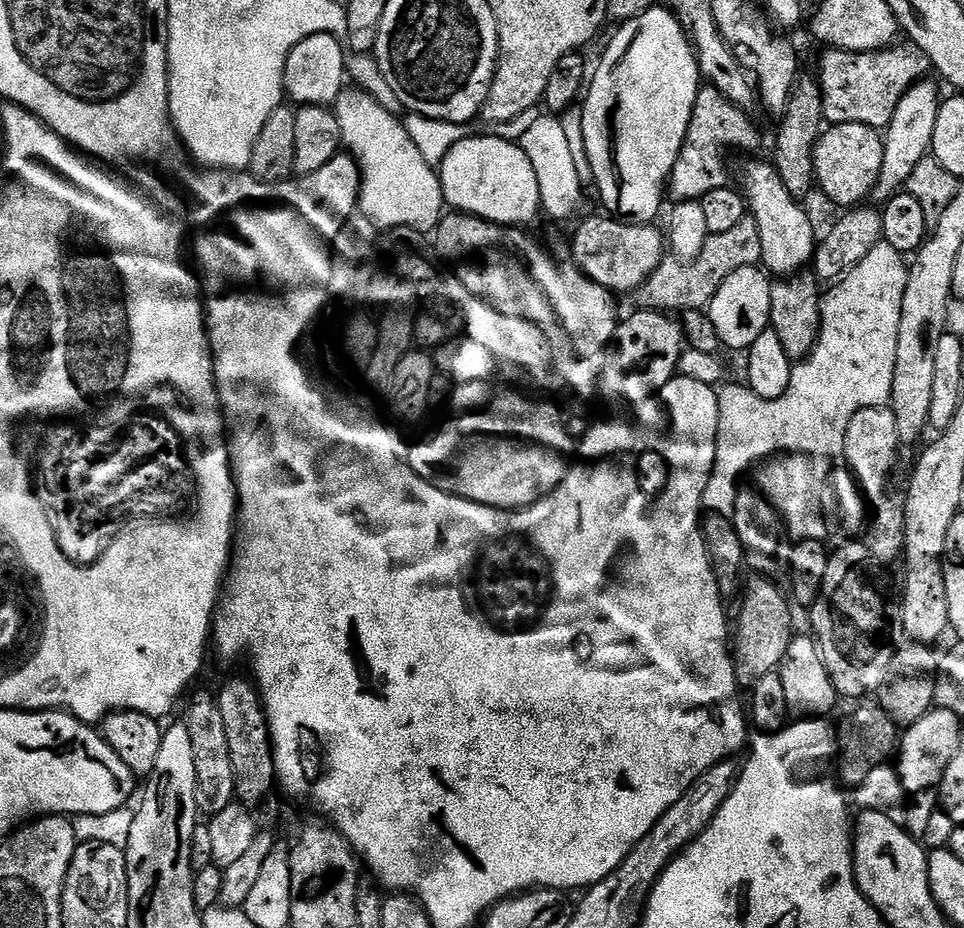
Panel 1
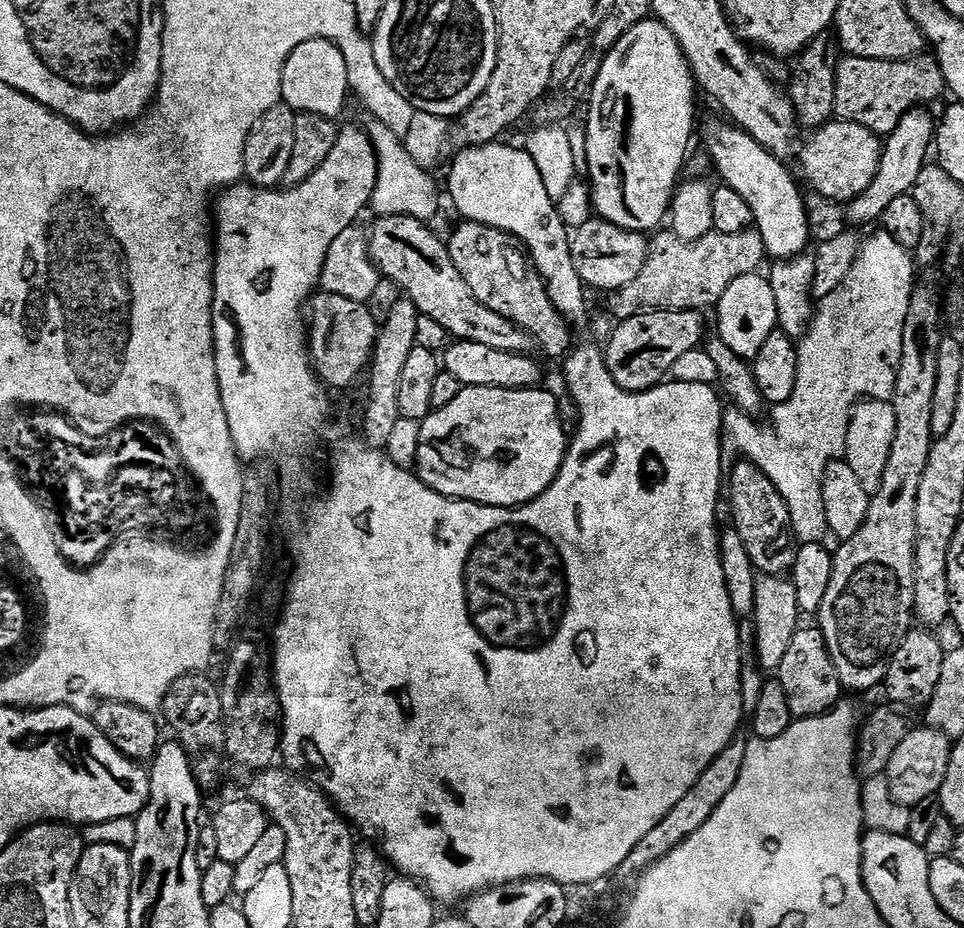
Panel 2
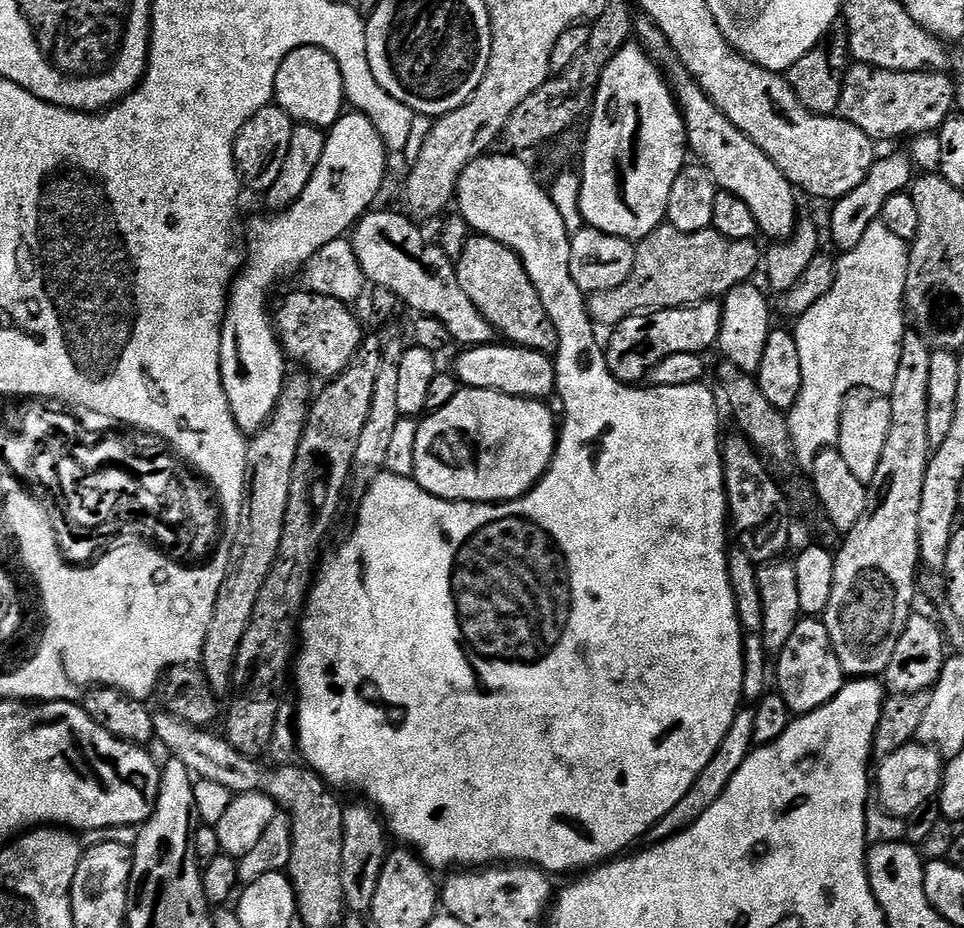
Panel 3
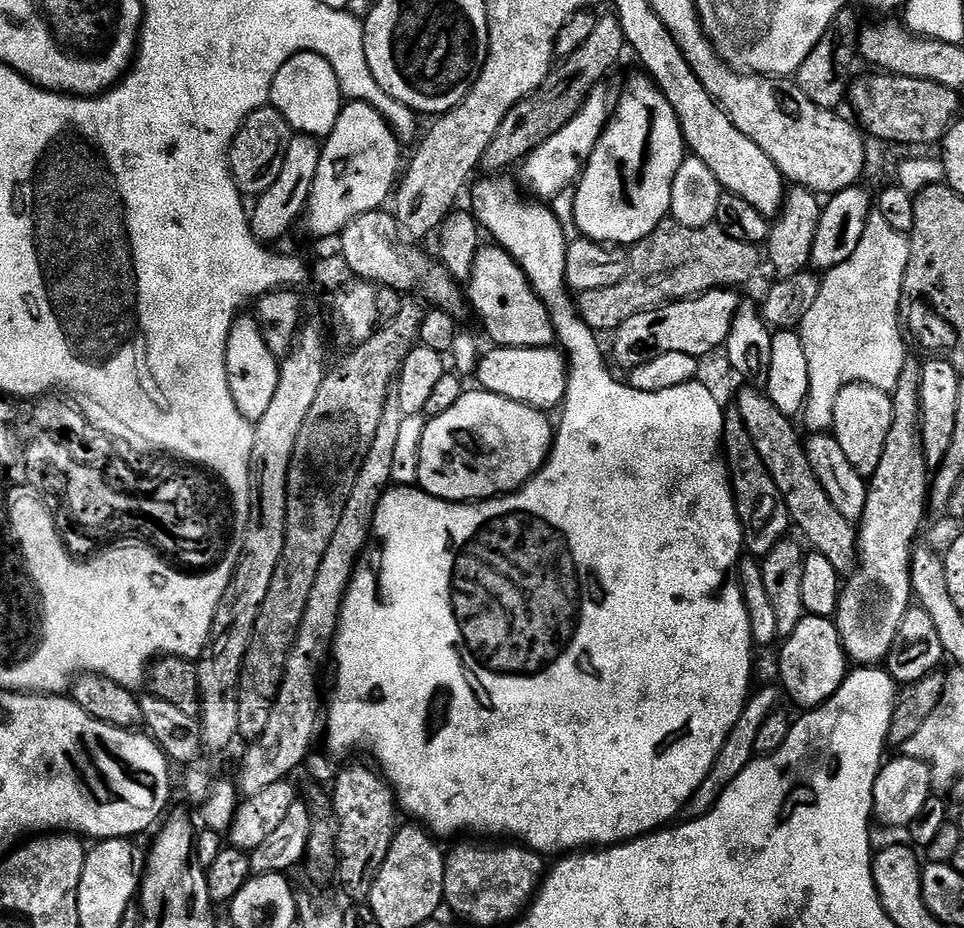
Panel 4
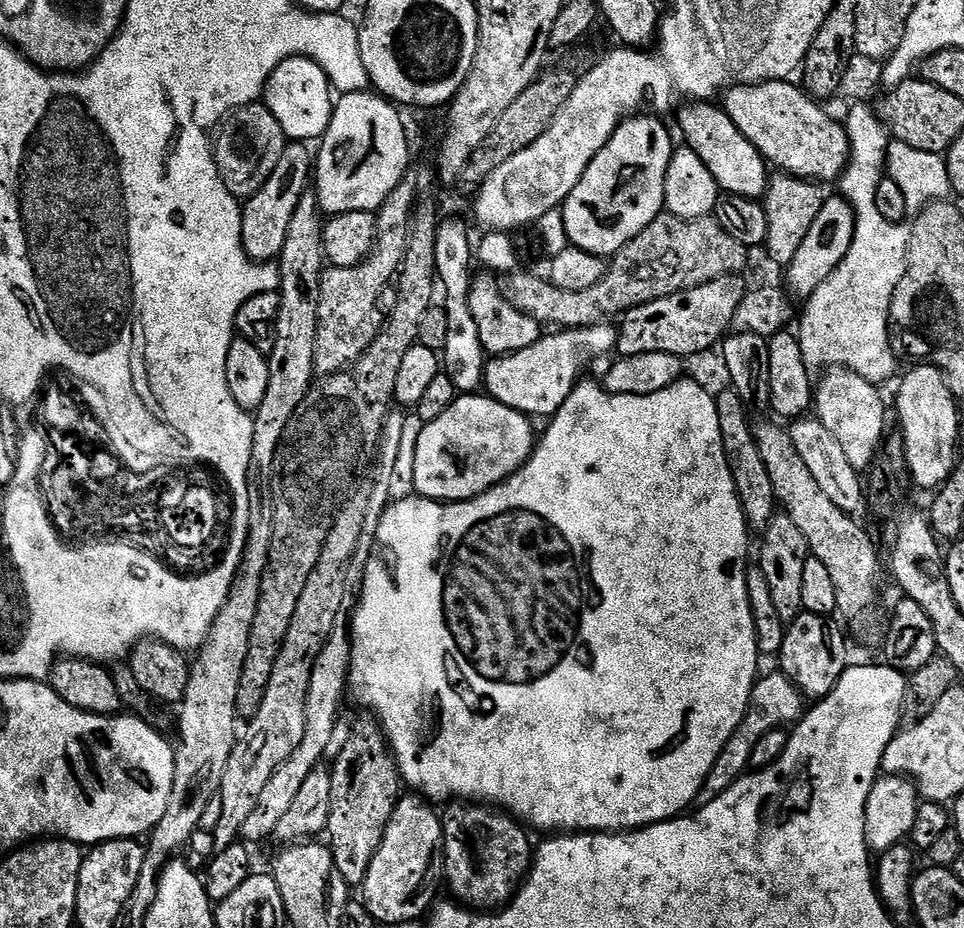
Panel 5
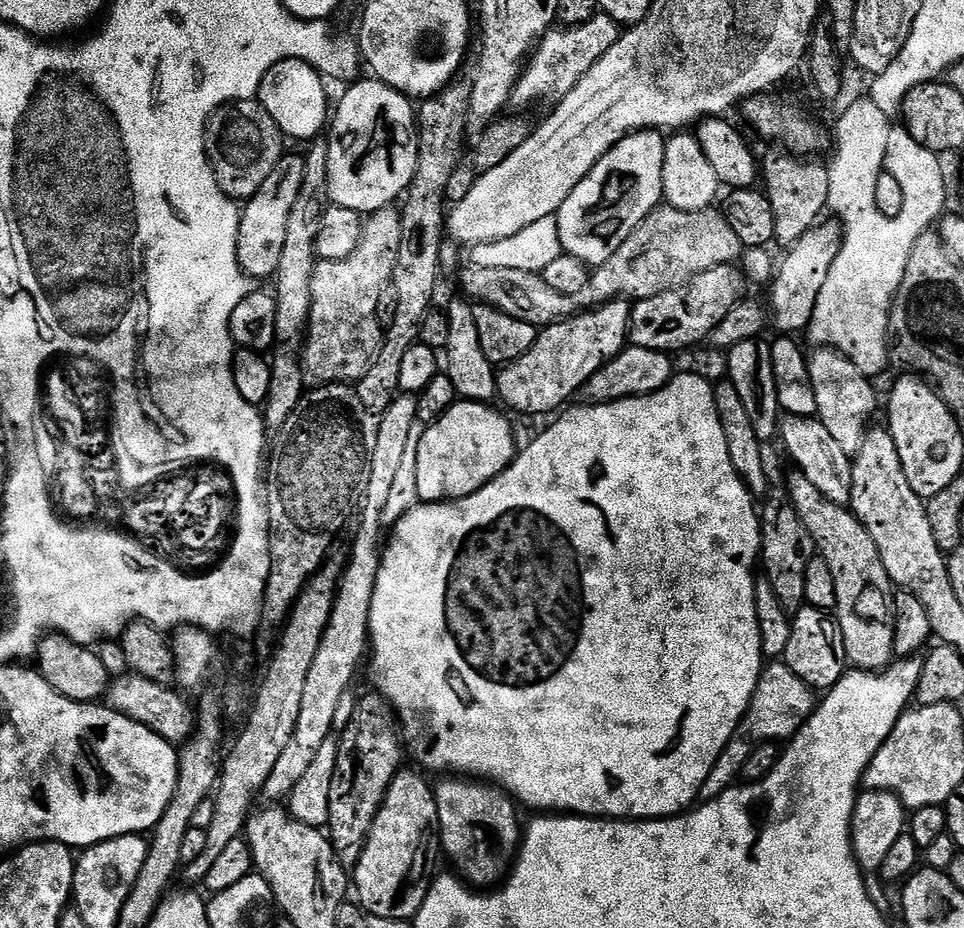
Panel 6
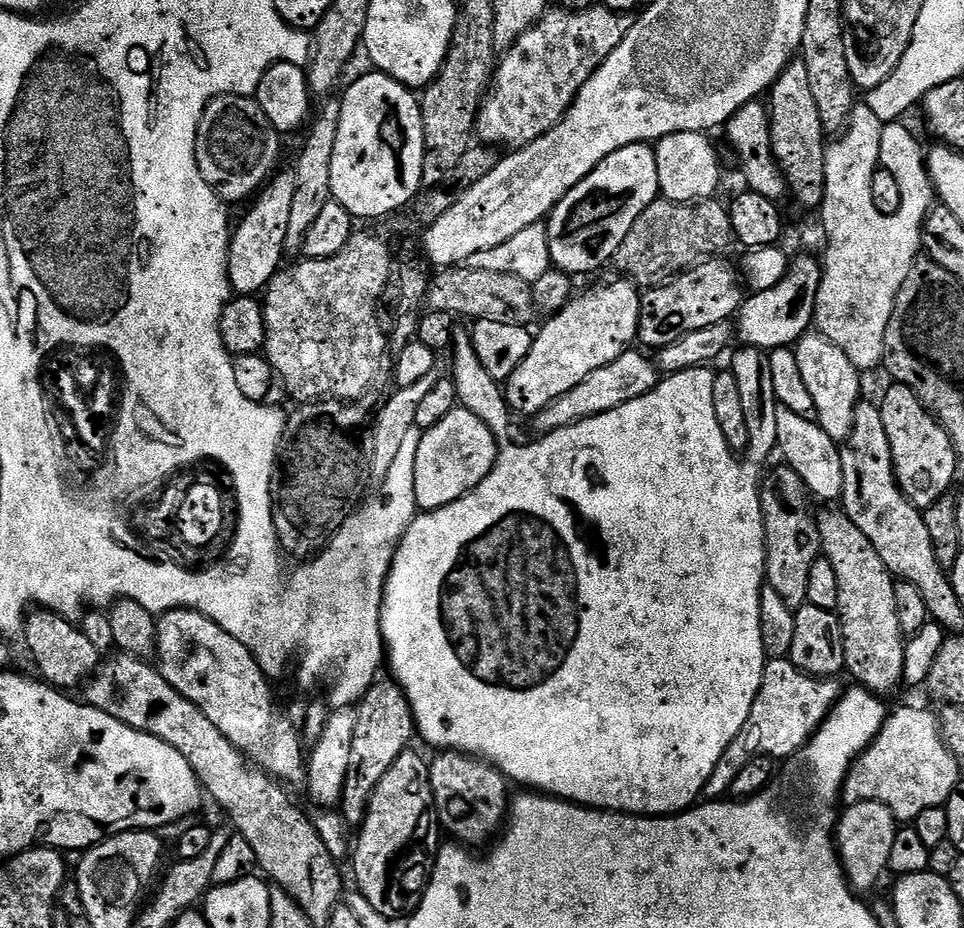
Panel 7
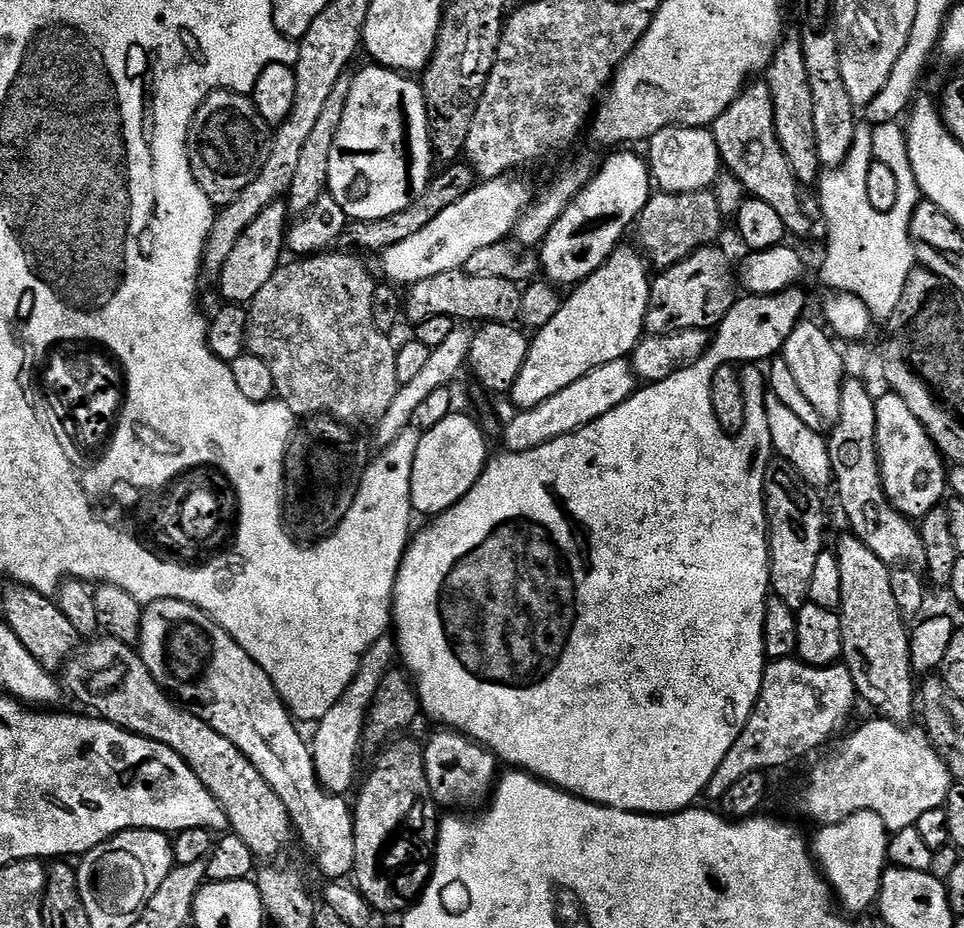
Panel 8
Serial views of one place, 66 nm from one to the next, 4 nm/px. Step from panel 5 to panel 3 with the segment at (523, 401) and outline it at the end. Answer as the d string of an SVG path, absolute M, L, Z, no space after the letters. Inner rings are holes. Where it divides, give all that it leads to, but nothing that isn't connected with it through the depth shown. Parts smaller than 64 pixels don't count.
M493 342L491 344L478 344L468 346L456 360L454 375L461 385L466 388L478 390L494 390L511 396L521 396L527 400L547 401L548 395L556 392L556 365L553 357L547 352L539 352L533 348L521 348L511 342Z

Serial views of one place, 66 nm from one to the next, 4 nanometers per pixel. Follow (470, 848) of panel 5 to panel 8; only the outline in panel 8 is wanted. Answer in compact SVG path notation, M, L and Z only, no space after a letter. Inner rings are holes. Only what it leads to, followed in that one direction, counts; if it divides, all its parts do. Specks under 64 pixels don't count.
M441 727L436 731L440 732L434 733L428 744L426 740L423 745L426 782L436 805L441 809L448 808L444 810L476 810L487 805L498 783L496 753L455 728Z

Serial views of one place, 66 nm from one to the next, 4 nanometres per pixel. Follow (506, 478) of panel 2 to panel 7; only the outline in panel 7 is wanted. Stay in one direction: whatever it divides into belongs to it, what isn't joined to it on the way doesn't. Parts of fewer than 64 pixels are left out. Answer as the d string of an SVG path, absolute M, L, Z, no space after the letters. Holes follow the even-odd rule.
M458 406L438 426L427 429L420 437L418 458L414 462L414 494L420 510L441 508L472 492L491 476L496 463L494 434L476 414Z

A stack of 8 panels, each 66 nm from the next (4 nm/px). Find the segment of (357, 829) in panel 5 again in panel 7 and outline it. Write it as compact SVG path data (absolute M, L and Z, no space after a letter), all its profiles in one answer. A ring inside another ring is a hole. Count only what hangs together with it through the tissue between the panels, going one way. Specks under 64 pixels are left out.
M376 681L357 703L354 737L350 744L350 757L340 796L338 810L349 827L356 828L364 821L368 811L369 798L382 780L386 771L394 764L394 759L407 751L412 736L415 735L412 708L404 691L395 681Z

